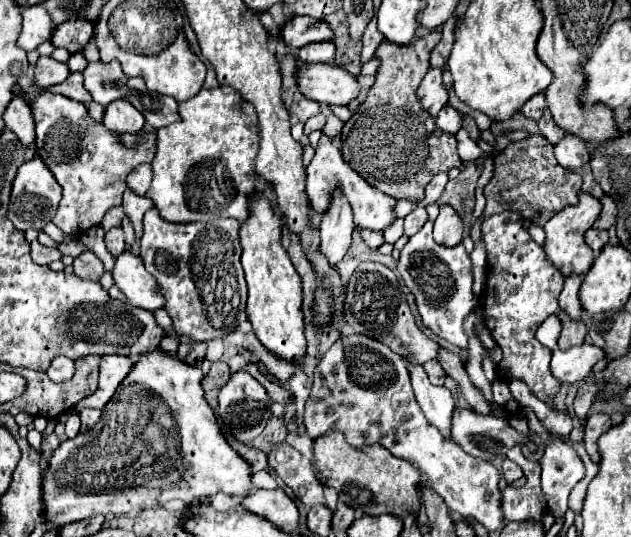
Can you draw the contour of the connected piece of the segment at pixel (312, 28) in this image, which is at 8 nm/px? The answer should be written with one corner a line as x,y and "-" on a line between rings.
294,16
292,22
282,26
280,38
290,48
302,48
302,46
314,44
314,42
334,40
334,32
324,20
316,20
316,18
308,18
308,16

